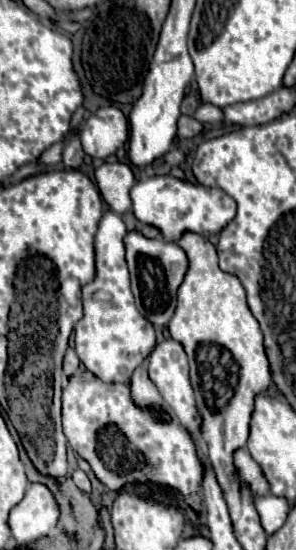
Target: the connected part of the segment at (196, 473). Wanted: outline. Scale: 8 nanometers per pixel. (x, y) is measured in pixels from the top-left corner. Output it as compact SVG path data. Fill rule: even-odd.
M79 371L67 379L67 385L63 389L63 431L67 435L67 441L71 449L85 459L95 477L111 491L119 491L123 485L161 485L163 489L175 487L189 507L195 511L201 511L201 477L203 477L203 465L201 457L197 453L195 441L189 437L189 431L185 431L177 421L161 421L153 409L139 409L131 401L129 385L123 383L103 383L89 371Z

